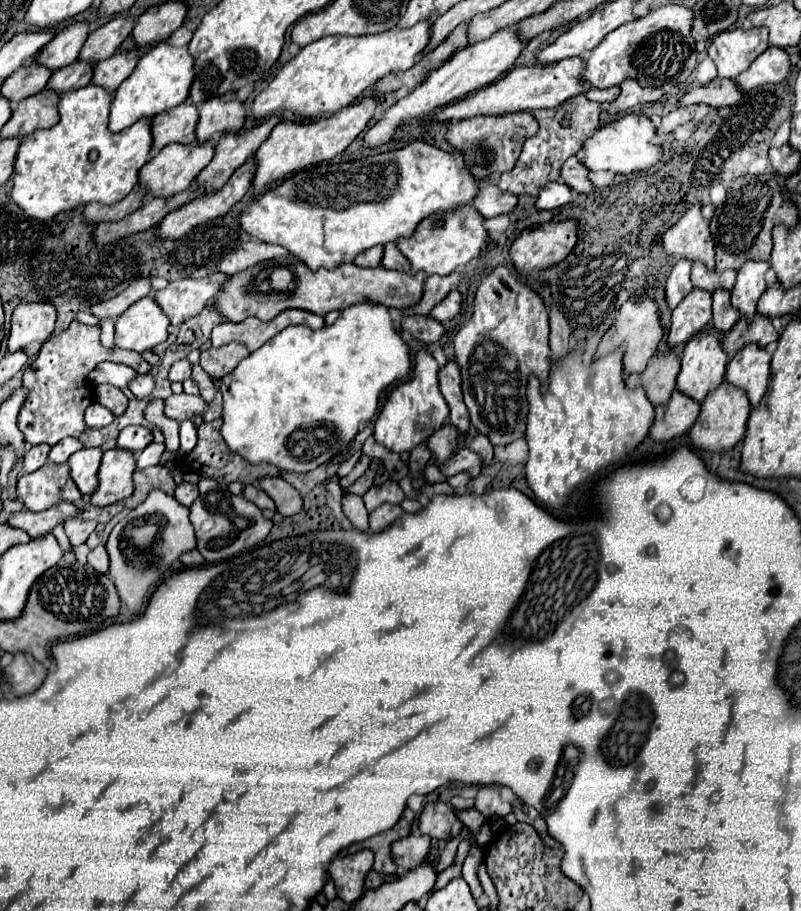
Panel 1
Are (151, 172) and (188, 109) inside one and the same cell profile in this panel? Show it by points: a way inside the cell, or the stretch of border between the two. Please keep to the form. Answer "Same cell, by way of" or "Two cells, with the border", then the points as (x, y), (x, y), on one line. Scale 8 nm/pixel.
Two cells, with the border (151, 156), (157, 155), (161, 150), (163, 150), (163, 148), (166, 148), (168, 145), (176, 143), (192, 144), (196, 141)

